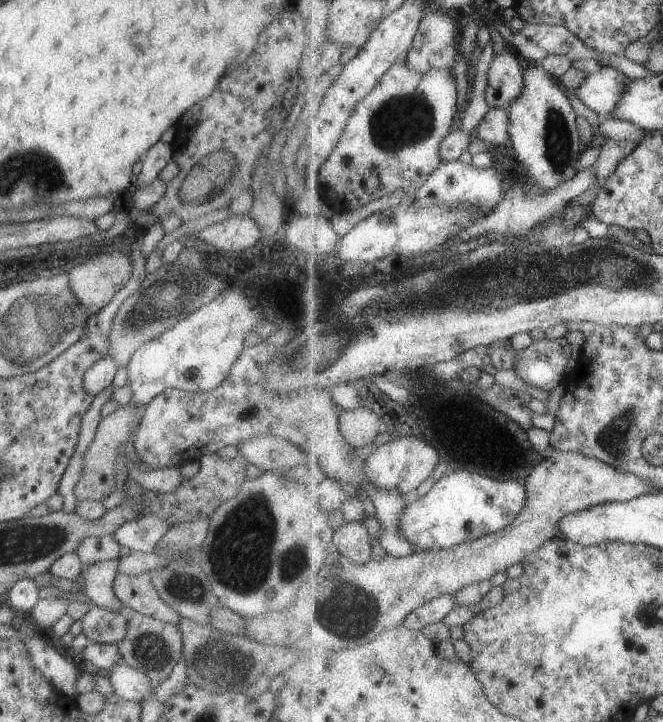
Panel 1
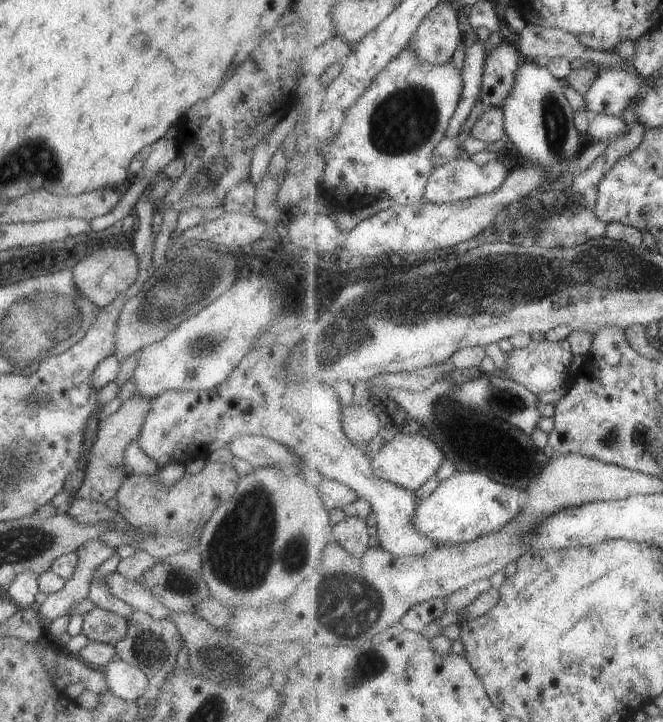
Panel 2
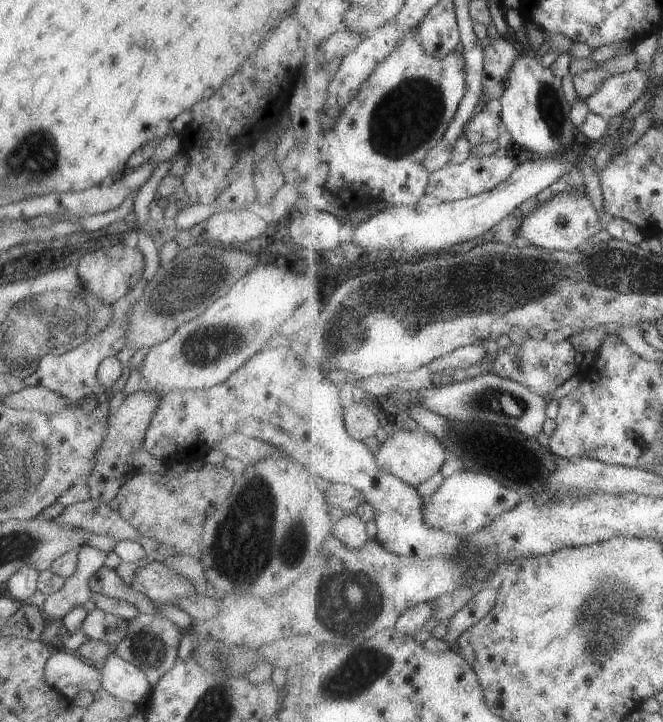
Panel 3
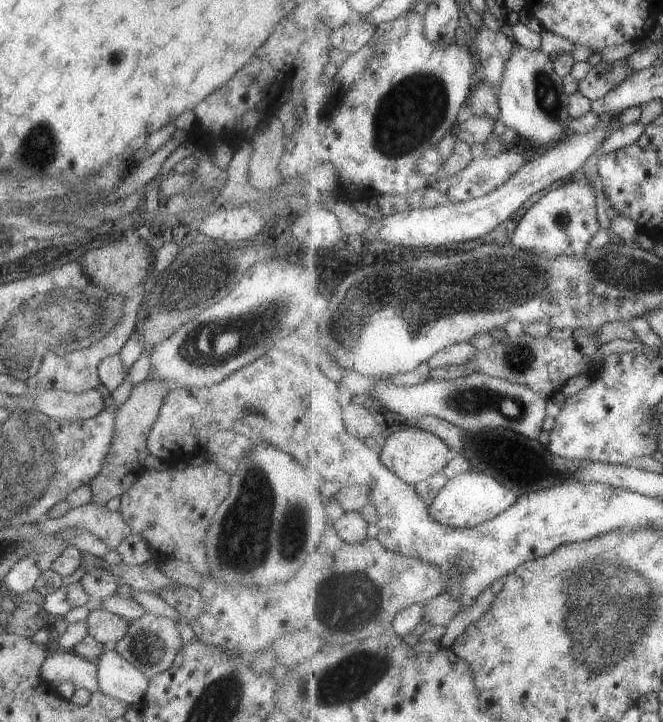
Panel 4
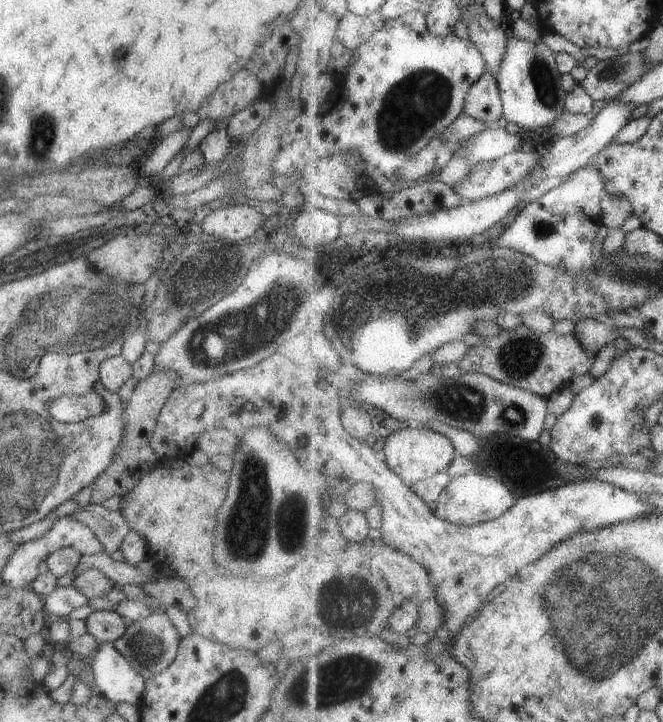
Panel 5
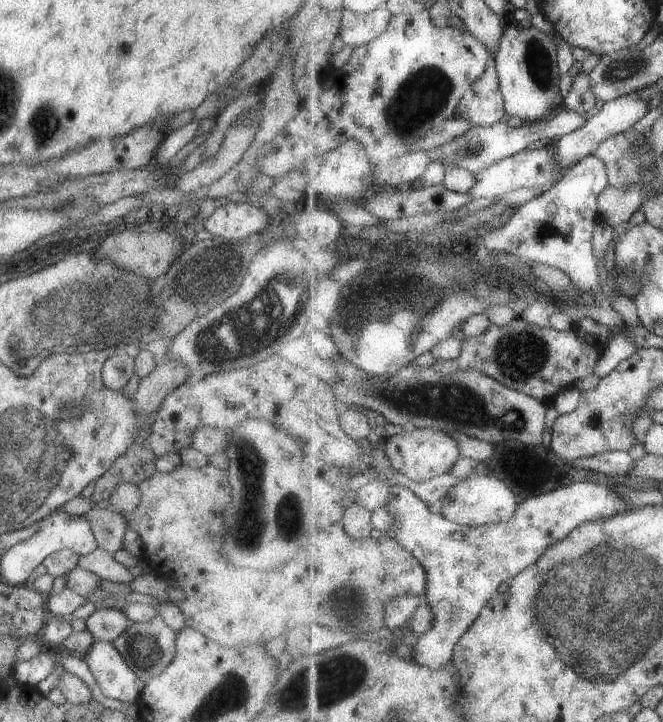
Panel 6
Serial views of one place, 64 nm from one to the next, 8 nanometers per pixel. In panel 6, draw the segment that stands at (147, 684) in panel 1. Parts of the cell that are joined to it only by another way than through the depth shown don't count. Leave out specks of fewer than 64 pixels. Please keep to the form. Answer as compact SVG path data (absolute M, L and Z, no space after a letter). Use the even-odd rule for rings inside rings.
M95 641L83 657L101 694L121 702L137 703L143 682L126 665L111 641Z

